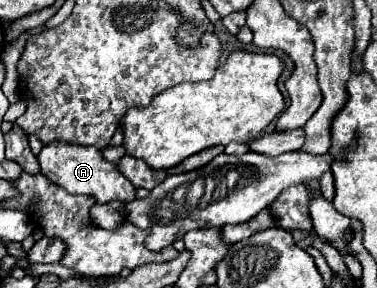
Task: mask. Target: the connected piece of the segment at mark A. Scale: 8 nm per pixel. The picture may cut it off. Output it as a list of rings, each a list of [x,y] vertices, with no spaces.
[[[51,143],[45,145],[39,153],[39,165],[41,173],[49,177],[53,183],[61,185],[69,193],[77,195],[91,195],[97,203],[109,203],[109,201],[131,201],[135,197],[135,187],[119,173],[117,165],[105,161],[103,153],[95,147],[75,147],[69,143]]]

